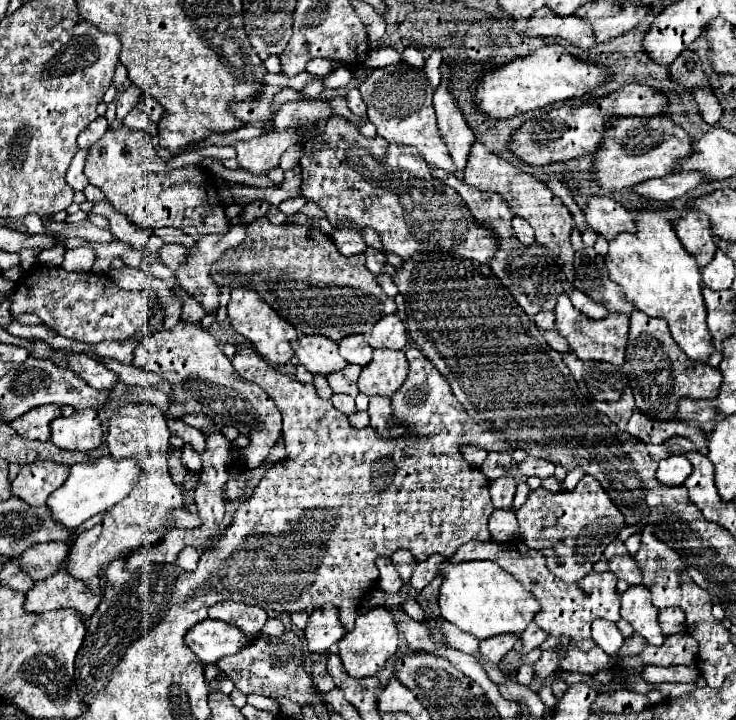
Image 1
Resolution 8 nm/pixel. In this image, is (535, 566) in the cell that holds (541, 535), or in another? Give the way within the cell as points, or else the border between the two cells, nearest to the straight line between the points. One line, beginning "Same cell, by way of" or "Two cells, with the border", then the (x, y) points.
Two cells, with the border (518, 538), (521, 538), (527, 544), (527, 547), (543, 551), (547, 567), (551, 570), (551, 573), (567, 583), (581, 580), (592, 570)

